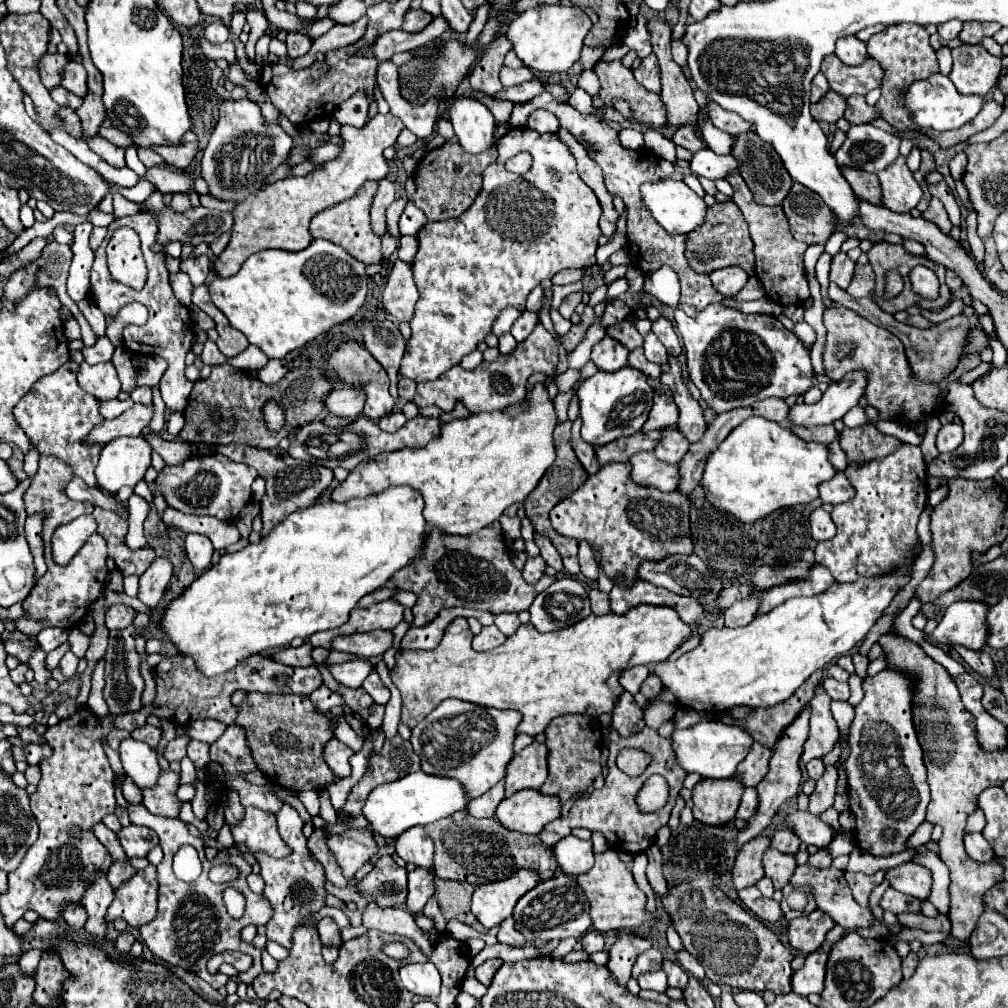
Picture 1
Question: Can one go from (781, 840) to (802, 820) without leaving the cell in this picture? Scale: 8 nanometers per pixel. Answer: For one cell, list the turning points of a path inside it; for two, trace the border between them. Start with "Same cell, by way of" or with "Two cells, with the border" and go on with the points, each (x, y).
Two cells, with the border (787, 828), (792, 829), (801, 838), (802, 843)

